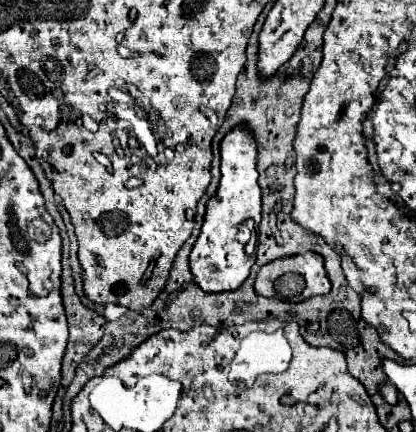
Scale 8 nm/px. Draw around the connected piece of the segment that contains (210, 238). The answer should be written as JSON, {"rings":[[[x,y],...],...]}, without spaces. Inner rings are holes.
{"rings":[[[248,124],[234,126],[224,140],[220,142],[220,186],[216,194],[206,204],[206,216],[200,230],[200,236],[190,252],[190,270],[194,274],[194,282],[204,292],[224,292],[236,290],[246,278],[256,262],[256,256],[248,256],[244,252],[244,244],[250,238],[250,230],[242,226],[246,218],[254,218],[260,222],[260,186],[258,186],[258,170],[256,170],[256,140],[248,132]]]}

